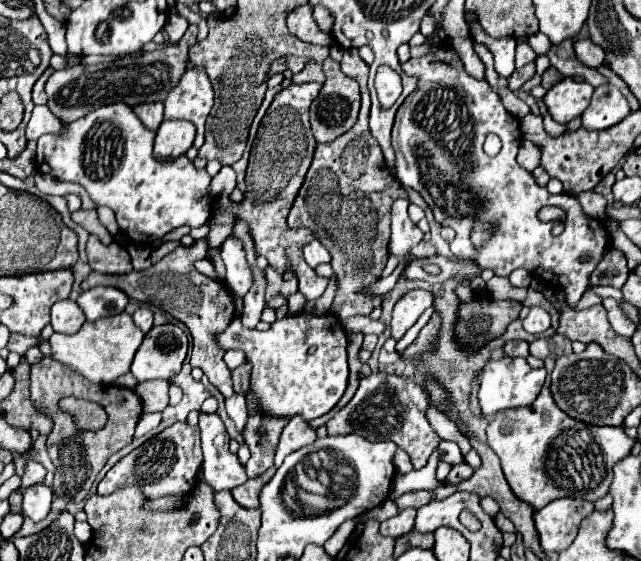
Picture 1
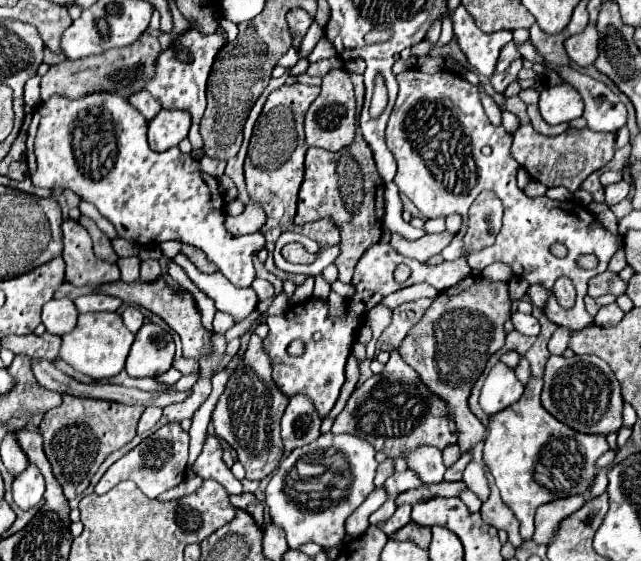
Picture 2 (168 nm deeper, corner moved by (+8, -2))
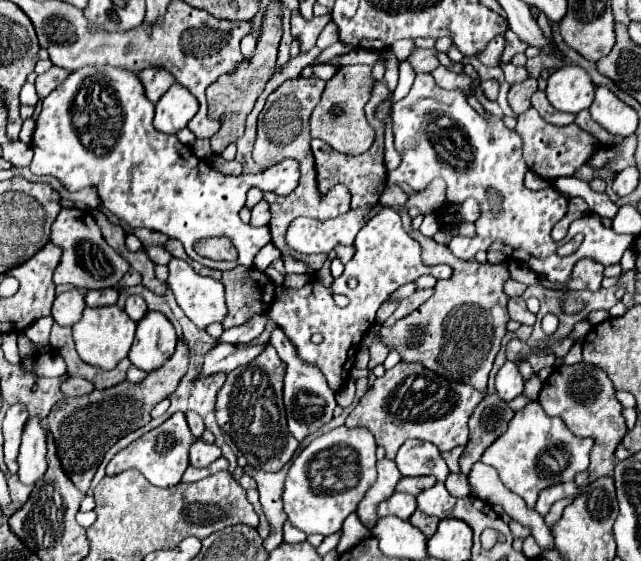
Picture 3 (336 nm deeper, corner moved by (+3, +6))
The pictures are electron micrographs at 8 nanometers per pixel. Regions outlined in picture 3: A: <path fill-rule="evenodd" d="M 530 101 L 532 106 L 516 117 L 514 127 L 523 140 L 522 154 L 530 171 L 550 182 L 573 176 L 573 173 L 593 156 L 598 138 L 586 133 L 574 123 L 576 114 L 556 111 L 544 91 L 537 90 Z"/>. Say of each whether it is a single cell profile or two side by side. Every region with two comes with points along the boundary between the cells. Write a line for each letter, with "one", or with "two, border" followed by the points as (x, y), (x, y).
A: two, border (531, 106), (548, 122), (557, 125), (573, 123)

